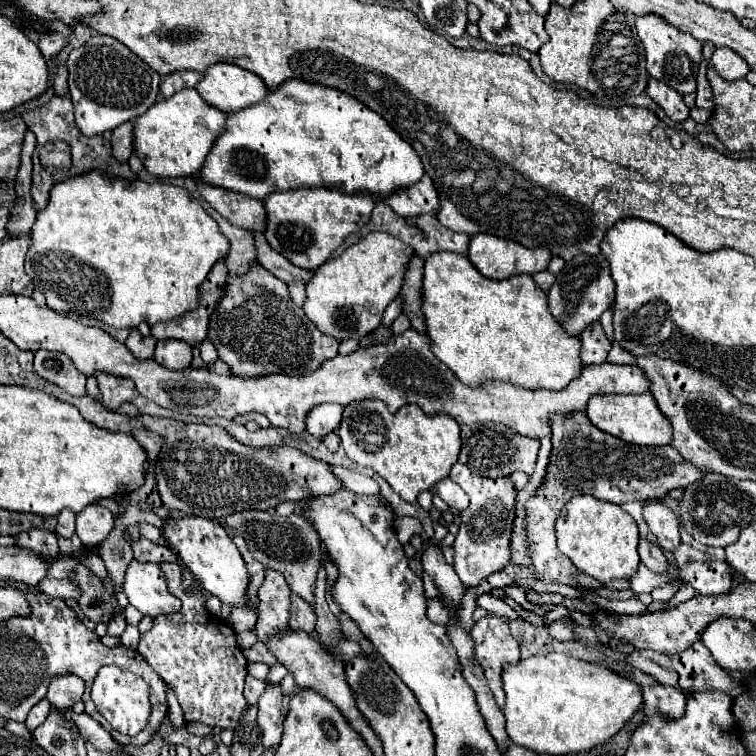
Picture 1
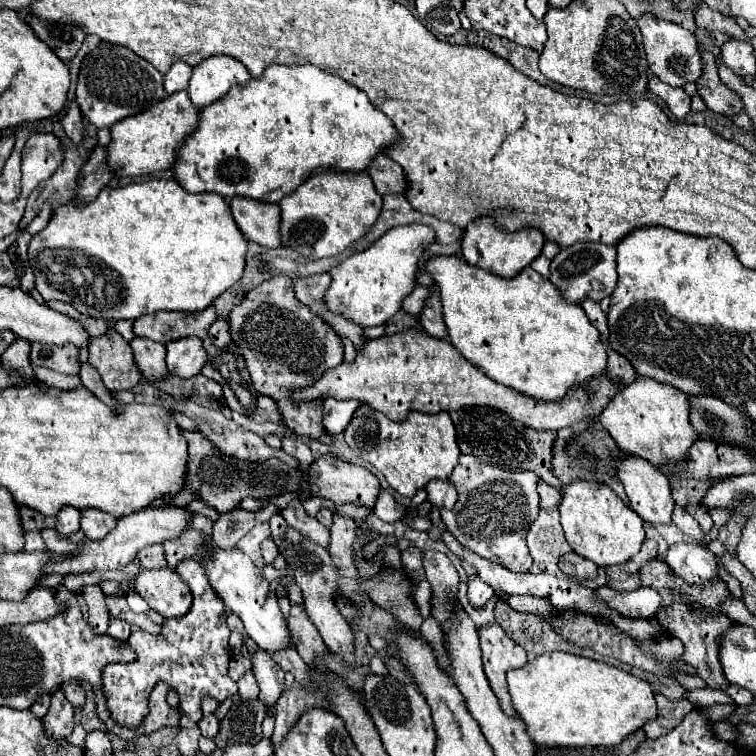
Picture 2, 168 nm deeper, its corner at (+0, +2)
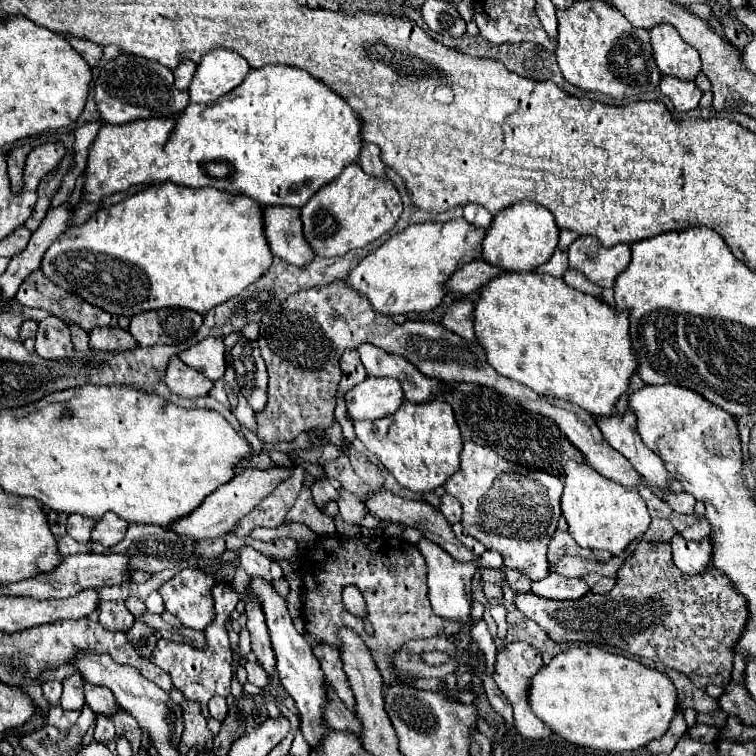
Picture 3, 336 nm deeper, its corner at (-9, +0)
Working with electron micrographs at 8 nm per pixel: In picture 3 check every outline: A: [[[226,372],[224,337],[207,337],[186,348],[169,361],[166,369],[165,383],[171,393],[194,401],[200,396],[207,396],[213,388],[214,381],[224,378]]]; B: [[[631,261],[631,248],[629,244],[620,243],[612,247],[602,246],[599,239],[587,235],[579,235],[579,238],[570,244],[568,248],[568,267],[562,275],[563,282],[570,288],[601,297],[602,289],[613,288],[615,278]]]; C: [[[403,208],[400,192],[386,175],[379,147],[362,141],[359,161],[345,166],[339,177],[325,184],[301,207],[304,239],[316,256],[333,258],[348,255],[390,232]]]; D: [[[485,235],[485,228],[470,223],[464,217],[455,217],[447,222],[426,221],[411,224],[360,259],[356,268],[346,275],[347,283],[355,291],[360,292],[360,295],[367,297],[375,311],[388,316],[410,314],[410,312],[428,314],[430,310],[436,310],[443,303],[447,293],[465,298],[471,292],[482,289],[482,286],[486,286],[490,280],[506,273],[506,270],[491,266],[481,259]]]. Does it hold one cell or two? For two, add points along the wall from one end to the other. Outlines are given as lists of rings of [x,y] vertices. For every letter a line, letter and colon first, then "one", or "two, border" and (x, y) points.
A: two, border (177, 357), (195, 369), (213, 381)
B: two, border (568, 267), (580, 271), (590, 281), (597, 283), (602, 288)
C: two, border (358, 163), (370, 175), (385, 175)
D: two, border (480, 259), (472, 259), (453, 273), (446, 281), (448, 292)

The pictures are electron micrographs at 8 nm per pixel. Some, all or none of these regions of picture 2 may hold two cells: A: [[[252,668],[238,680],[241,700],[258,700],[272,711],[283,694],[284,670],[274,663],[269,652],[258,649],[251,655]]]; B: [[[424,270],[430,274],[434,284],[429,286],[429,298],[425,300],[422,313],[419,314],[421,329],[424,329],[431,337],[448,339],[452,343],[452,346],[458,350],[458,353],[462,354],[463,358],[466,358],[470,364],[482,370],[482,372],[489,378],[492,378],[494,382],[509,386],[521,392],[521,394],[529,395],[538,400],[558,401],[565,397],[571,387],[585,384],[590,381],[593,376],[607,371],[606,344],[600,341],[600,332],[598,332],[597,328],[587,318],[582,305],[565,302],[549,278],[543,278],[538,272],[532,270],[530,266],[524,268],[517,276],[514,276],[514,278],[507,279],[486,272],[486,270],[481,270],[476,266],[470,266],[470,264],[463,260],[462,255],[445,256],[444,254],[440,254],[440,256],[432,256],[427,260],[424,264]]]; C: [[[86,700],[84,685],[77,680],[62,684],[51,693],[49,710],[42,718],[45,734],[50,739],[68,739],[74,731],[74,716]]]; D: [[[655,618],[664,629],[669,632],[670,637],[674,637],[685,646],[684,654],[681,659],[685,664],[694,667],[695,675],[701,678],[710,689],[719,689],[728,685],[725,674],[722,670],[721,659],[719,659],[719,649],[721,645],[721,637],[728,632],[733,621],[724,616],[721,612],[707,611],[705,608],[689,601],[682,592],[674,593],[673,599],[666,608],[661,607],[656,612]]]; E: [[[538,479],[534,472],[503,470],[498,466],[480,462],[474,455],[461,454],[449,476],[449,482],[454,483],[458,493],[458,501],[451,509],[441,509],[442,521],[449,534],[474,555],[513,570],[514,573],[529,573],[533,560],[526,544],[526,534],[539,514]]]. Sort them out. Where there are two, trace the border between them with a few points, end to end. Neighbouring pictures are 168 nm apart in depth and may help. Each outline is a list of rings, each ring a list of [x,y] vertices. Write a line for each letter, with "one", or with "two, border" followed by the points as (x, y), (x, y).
A: two, border (251, 671), (259, 688), (257, 699)
B: two, border (434, 284), (439, 294), (447, 338)
C: two, border (58, 689), (66, 699), (77, 710)
D: one
E: one

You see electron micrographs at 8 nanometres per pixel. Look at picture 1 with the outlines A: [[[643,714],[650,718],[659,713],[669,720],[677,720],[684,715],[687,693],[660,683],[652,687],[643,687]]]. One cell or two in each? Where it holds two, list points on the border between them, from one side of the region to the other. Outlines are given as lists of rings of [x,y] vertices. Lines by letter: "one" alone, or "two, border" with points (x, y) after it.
A: one

